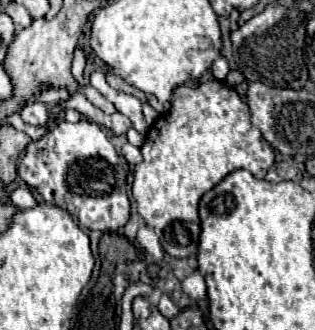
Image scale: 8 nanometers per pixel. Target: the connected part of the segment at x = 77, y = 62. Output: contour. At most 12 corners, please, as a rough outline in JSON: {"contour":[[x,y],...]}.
{"contour":[[81,47],[73,53],[73,77],[83,83],[85,51]]}

